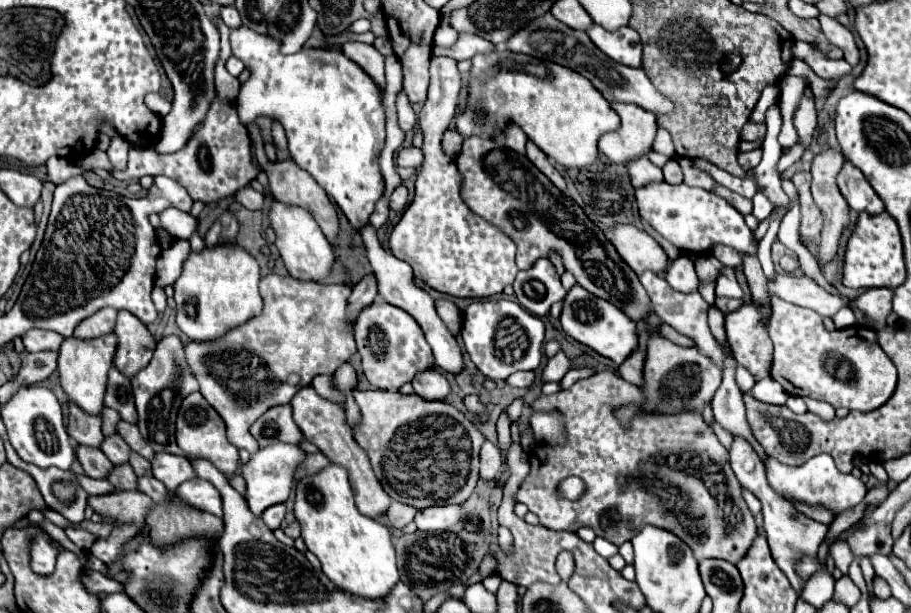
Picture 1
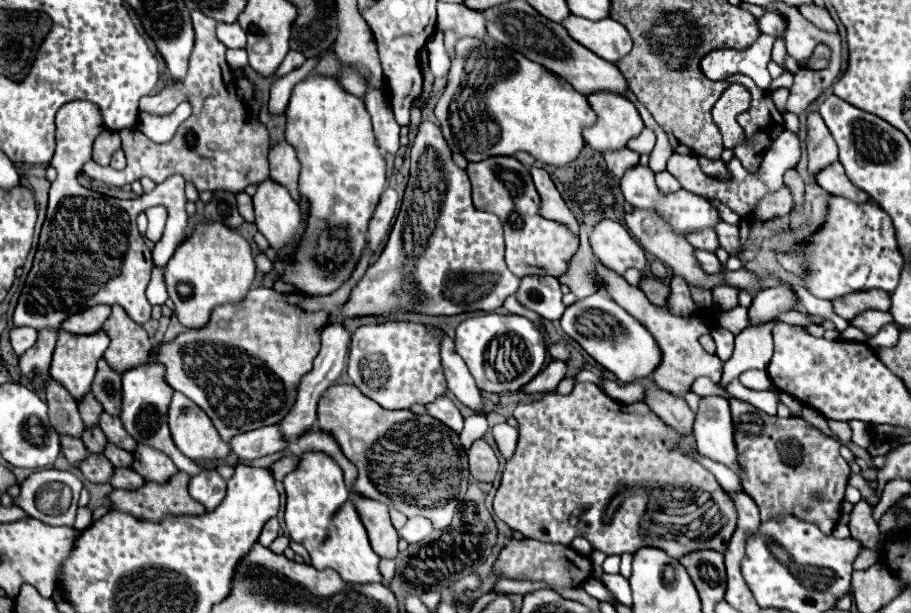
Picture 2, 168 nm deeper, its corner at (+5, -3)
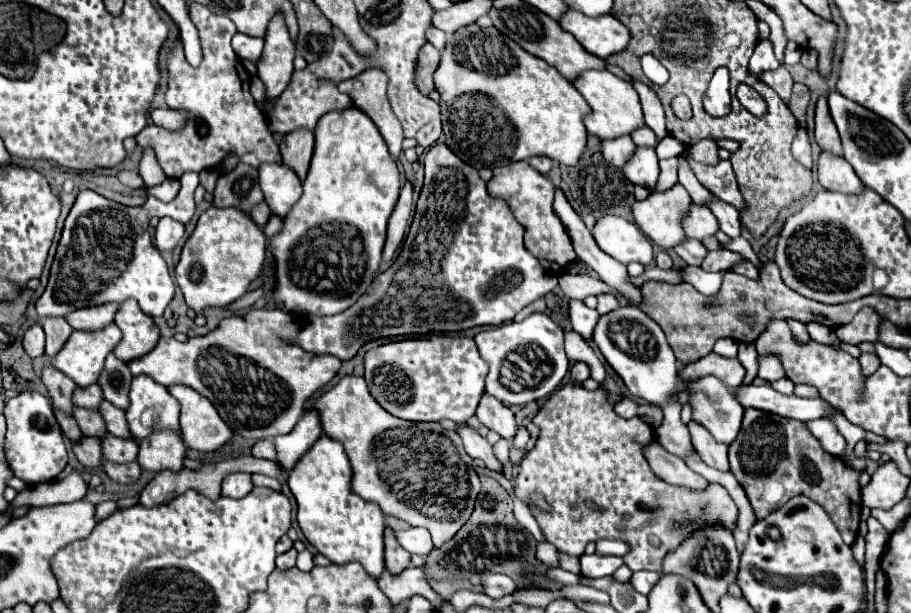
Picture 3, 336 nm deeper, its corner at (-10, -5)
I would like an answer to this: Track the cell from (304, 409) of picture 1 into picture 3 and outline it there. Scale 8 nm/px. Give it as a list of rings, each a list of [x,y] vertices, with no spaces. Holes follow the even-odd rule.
[[[387,527],[385,529],[385,569],[391,575],[399,575],[407,567],[411,567],[411,555],[397,543],[393,531]]]

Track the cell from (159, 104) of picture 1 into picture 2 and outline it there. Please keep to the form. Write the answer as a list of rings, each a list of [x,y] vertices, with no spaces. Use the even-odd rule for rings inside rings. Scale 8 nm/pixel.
[[[192,11],[192,23],[194,23],[194,31],[196,31],[196,45],[194,51],[190,55],[190,69],[188,75],[182,83],[174,83],[164,87],[158,95],[146,95],[140,99],[140,111],[150,113],[150,115],[168,115],[172,113],[178,103],[182,101],[190,101],[192,103],[192,115],[188,117],[188,121],[184,121],[180,125],[180,129],[176,131],[174,139],[162,145],[150,143],[146,135],[142,135],[142,131],[138,129],[122,129],[120,135],[121,148],[124,151],[128,165],[122,171],[116,171],[112,167],[100,167],[96,161],[88,161],[84,165],[84,173],[90,175],[92,179],[100,179],[108,185],[114,187],[122,187],[124,183],[134,183],[140,177],[150,177],[154,183],[162,183],[166,177],[170,175],[182,175],[186,179],[186,183],[192,183],[196,187],[198,193],[202,191],[244,191],[246,185],[250,183],[262,183],[268,179],[268,131],[260,121],[248,121],[248,111],[246,105],[242,105],[236,99],[236,79],[232,69],[226,71],[226,45],[220,45],[218,37],[216,37],[216,21],[206,17],[200,11]]]

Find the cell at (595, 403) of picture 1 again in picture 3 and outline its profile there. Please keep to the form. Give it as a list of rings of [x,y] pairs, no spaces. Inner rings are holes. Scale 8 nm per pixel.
[[[567,381],[559,387],[559,393],[555,391],[545,405],[539,409],[539,413],[533,417],[533,423],[541,429],[539,439],[535,447],[527,453],[519,467],[519,475],[515,479],[515,493],[517,497],[527,503],[531,493],[545,495],[547,503],[553,507],[549,515],[537,513],[535,519],[545,533],[547,541],[553,543],[559,551],[581,557],[585,553],[585,545],[589,541],[599,539],[623,539],[631,545],[631,551],[625,555],[625,565],[631,571],[661,571],[663,557],[677,549],[679,543],[689,537],[693,531],[697,531],[703,525],[719,523],[729,529],[735,527],[737,521],[737,507],[731,503],[731,497],[723,487],[717,483],[711,483],[707,491],[689,491],[685,487],[673,487],[661,479],[657,479],[643,455],[643,447],[651,443],[653,429],[643,423],[639,417],[623,419],[619,417],[613,407],[605,399],[605,389],[587,391],[583,385],[575,381]],[[577,505],[581,509],[581,517],[571,517],[571,507]],[[673,513],[683,513],[683,519],[687,519],[687,525],[673,523]]]

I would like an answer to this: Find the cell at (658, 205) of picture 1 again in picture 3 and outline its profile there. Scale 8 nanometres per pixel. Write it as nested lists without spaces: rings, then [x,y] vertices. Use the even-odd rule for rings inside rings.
[[[637,147],[633,159],[629,159],[621,167],[621,171],[631,183],[643,185],[643,187],[653,191],[655,183],[657,183],[657,177],[659,177],[659,165],[657,165],[655,147]]]

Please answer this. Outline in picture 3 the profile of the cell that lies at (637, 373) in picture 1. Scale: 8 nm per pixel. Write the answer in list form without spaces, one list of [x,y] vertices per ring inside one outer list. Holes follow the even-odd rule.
[[[691,421],[689,425],[689,433],[693,439],[693,449],[697,451],[697,455],[709,465],[715,467],[719,471],[729,471],[729,459],[727,459],[727,445],[719,443],[713,439],[713,435],[709,435],[709,431],[705,427],[701,427],[699,423]]]

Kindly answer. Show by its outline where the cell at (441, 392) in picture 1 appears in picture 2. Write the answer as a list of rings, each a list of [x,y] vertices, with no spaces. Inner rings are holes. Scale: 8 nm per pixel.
[[[448,395],[436,397],[436,401],[432,401],[432,405],[426,405],[426,411],[428,411],[428,415],[436,417],[438,421],[444,421],[456,433],[462,431],[462,415]]]

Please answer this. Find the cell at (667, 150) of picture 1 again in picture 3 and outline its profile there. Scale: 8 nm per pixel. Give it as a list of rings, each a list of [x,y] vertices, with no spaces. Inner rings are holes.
[[[647,127],[635,129],[635,131],[631,133],[631,139],[633,139],[635,145],[651,145],[651,147],[657,145],[657,139],[653,137],[653,133],[651,133]]]

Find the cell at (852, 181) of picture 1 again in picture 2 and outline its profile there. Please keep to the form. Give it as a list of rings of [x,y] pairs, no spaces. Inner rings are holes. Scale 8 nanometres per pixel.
[[[838,161],[832,163],[828,169],[822,169],[822,171],[816,175],[816,183],[818,183],[824,191],[828,191],[830,195],[844,197],[844,199],[848,199],[848,201],[864,203],[864,201],[870,199],[868,193],[864,193],[862,189],[856,189],[856,187],[848,181],[848,177],[846,177],[846,173],[844,173],[844,167],[842,167]]]

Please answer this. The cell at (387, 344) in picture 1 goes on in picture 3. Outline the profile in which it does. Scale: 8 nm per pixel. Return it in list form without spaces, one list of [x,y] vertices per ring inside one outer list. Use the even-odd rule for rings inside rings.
[[[419,337],[381,345],[365,353],[365,381],[373,399],[391,415],[407,421],[451,419],[467,423],[485,391],[487,363],[469,337]]]

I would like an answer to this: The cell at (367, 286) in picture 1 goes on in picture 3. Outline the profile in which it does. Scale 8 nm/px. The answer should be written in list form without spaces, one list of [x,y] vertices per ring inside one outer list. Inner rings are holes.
[[[307,411],[299,423],[293,427],[291,433],[287,435],[279,435],[279,437],[273,437],[273,443],[275,443],[275,451],[277,451],[277,463],[289,473],[297,459],[319,439],[319,435],[323,433],[321,429],[321,421],[319,421],[319,415],[317,411]]]

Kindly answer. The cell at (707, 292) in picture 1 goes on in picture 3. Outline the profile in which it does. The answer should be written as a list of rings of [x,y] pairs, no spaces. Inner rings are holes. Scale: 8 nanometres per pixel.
[[[677,183],[671,191],[653,191],[647,199],[633,203],[633,217],[639,229],[661,249],[673,249],[685,239],[681,217],[689,209],[691,197]]]

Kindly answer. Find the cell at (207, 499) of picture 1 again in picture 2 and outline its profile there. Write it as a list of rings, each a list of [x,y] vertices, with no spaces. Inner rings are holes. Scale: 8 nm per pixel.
[[[206,471],[190,479],[188,491],[198,503],[206,507],[206,511],[212,511],[226,495],[226,481],[216,471]]]

